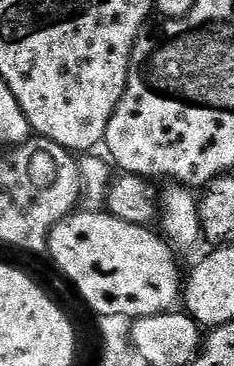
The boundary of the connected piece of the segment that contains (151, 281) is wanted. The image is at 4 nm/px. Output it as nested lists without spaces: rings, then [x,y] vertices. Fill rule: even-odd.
[[[85,211],[72,213],[60,221],[51,231],[49,255],[67,274],[67,279],[79,290],[79,295],[96,311],[96,316],[105,314],[124,314],[132,321],[165,315],[172,310],[174,303],[181,299],[181,271],[175,260],[176,252],[160,234],[151,227],[129,225],[129,221],[121,221],[117,217],[103,211]]]

